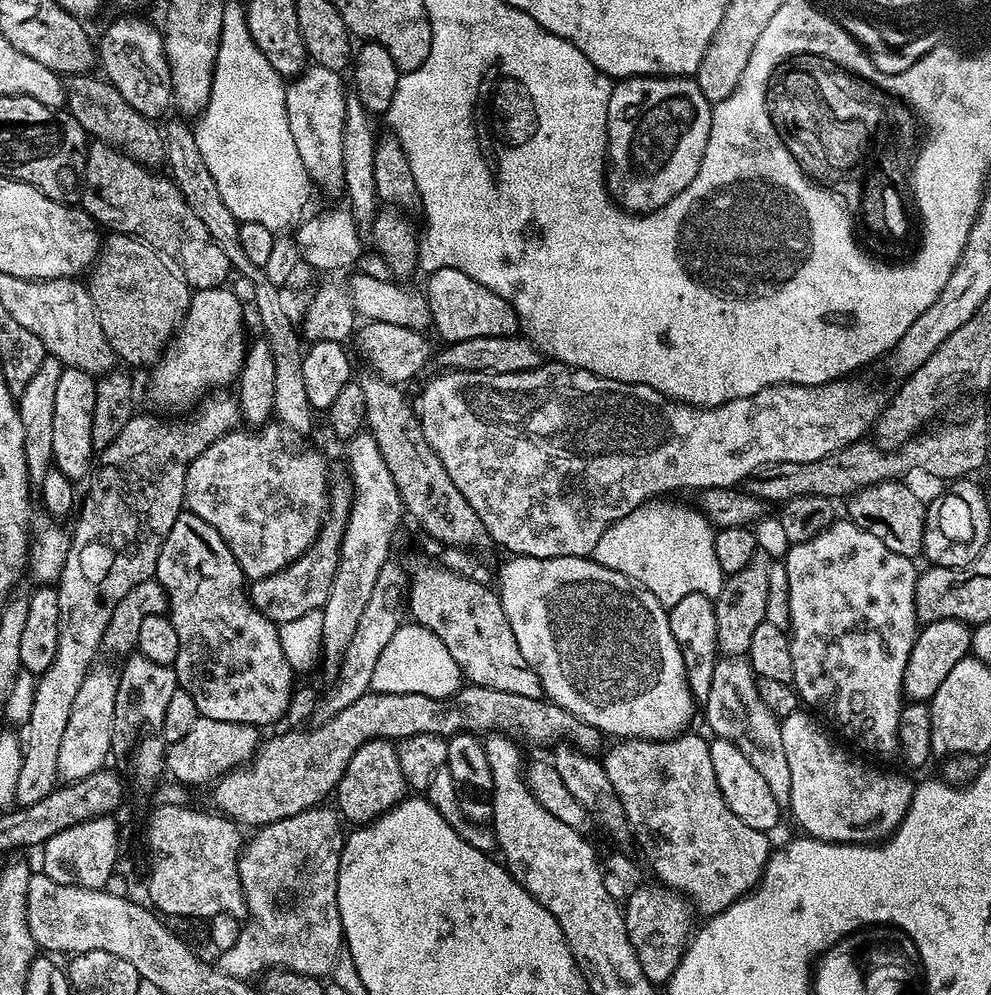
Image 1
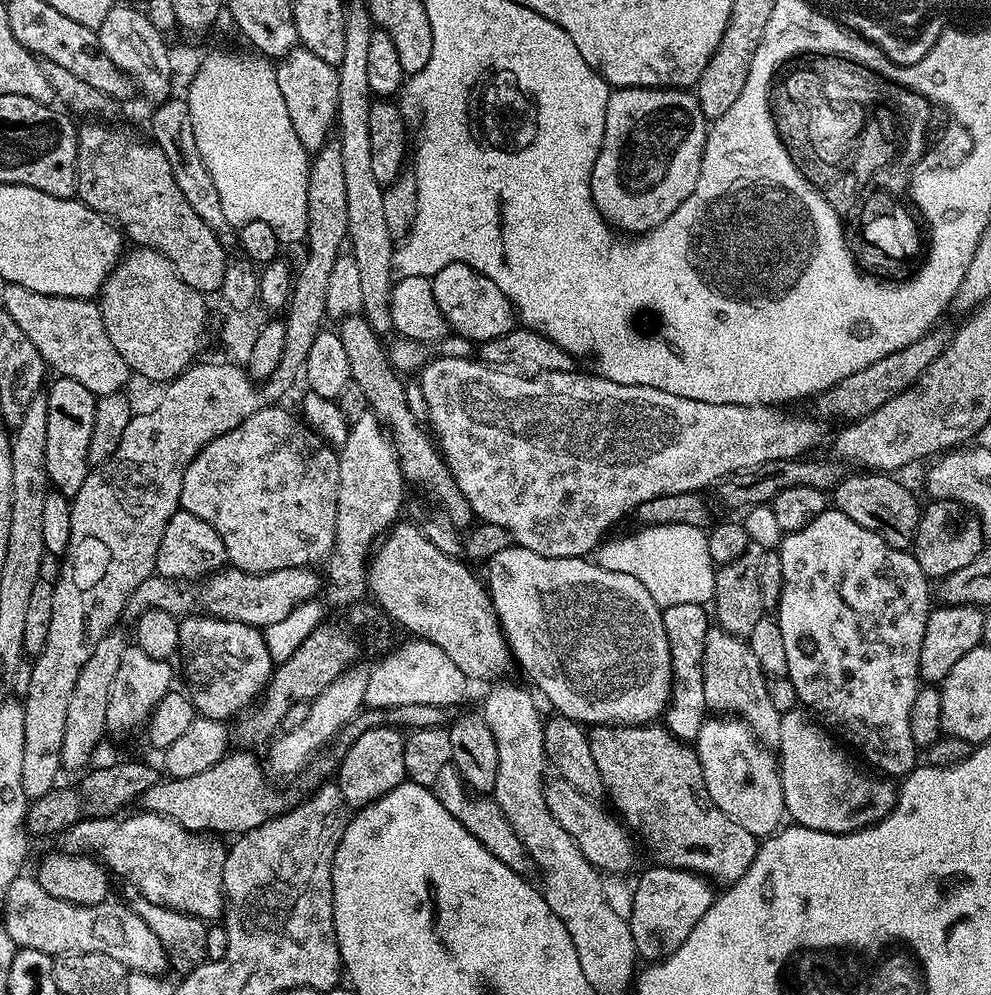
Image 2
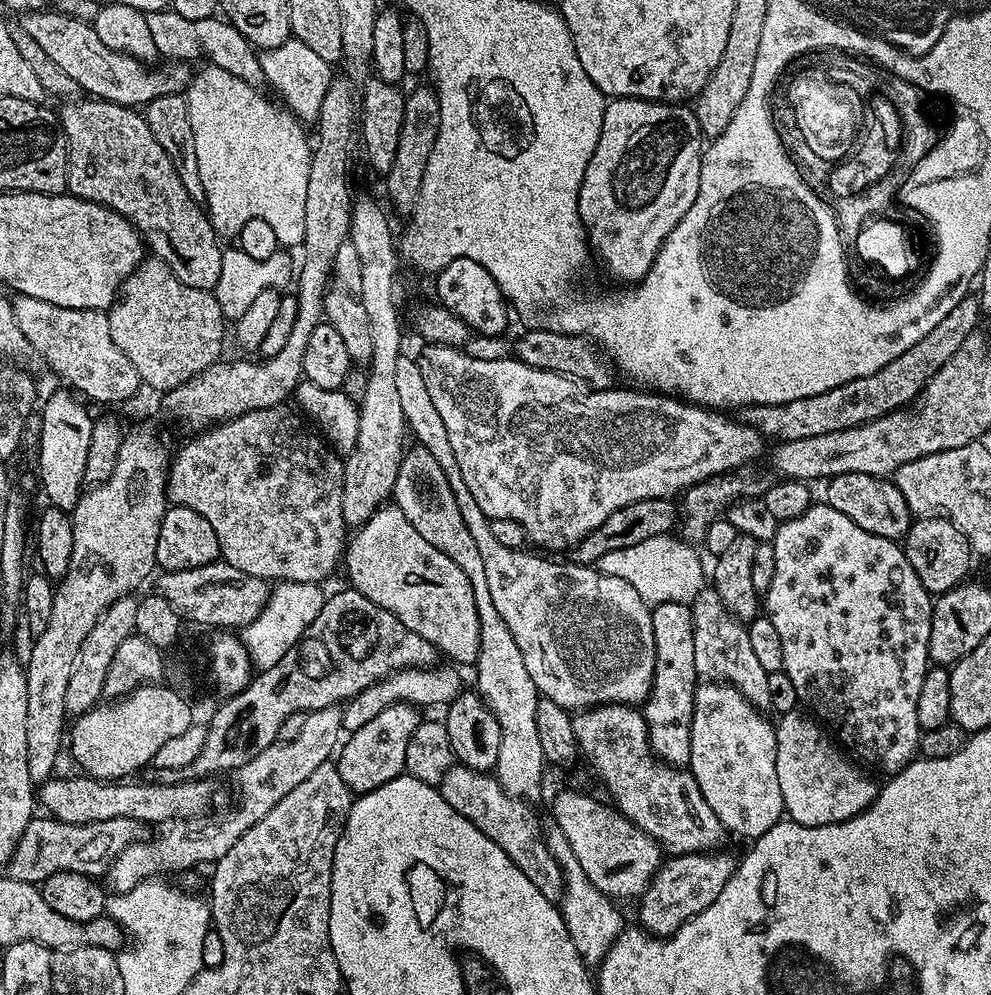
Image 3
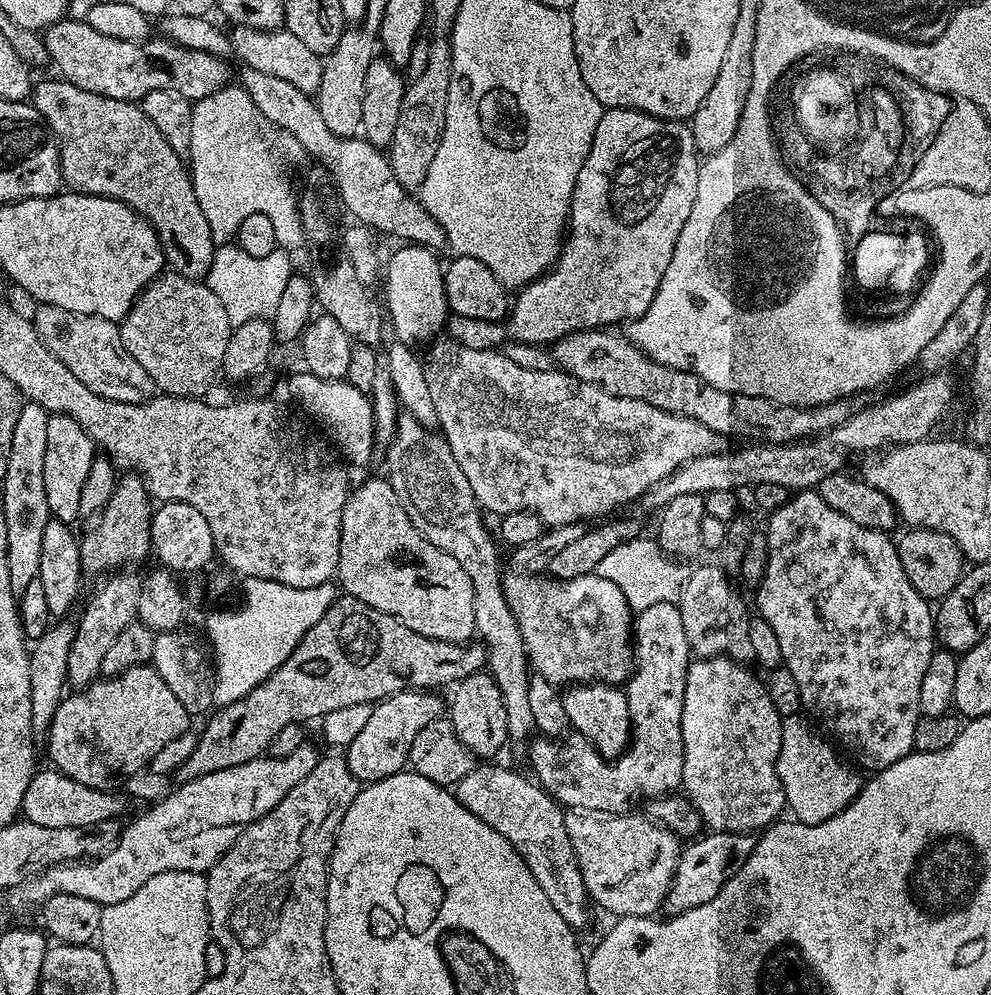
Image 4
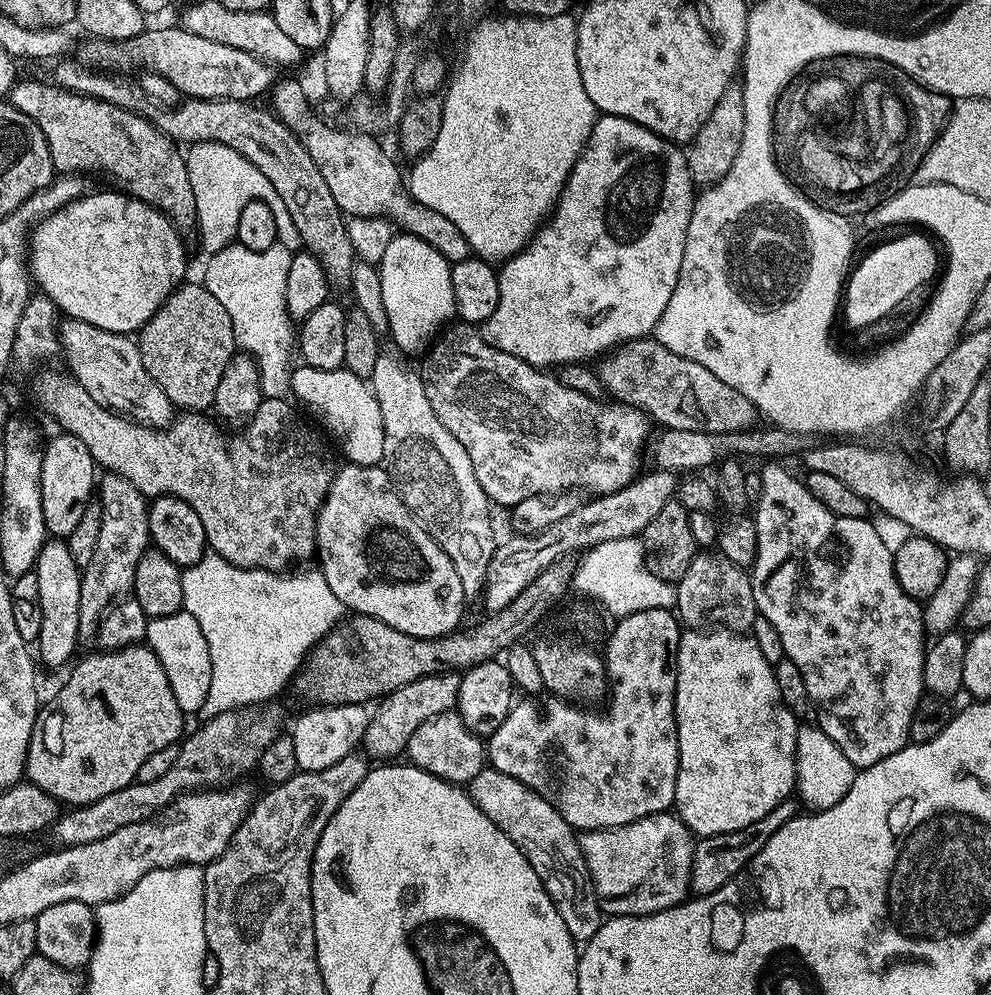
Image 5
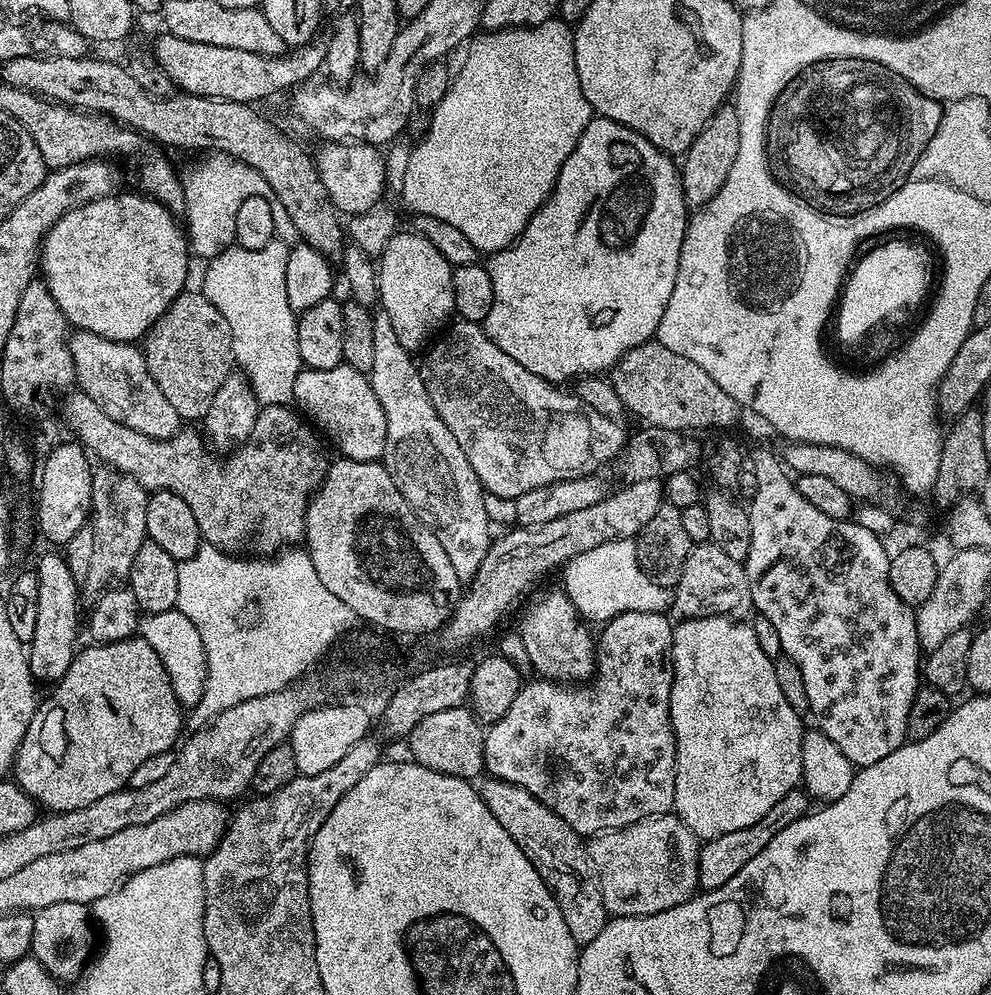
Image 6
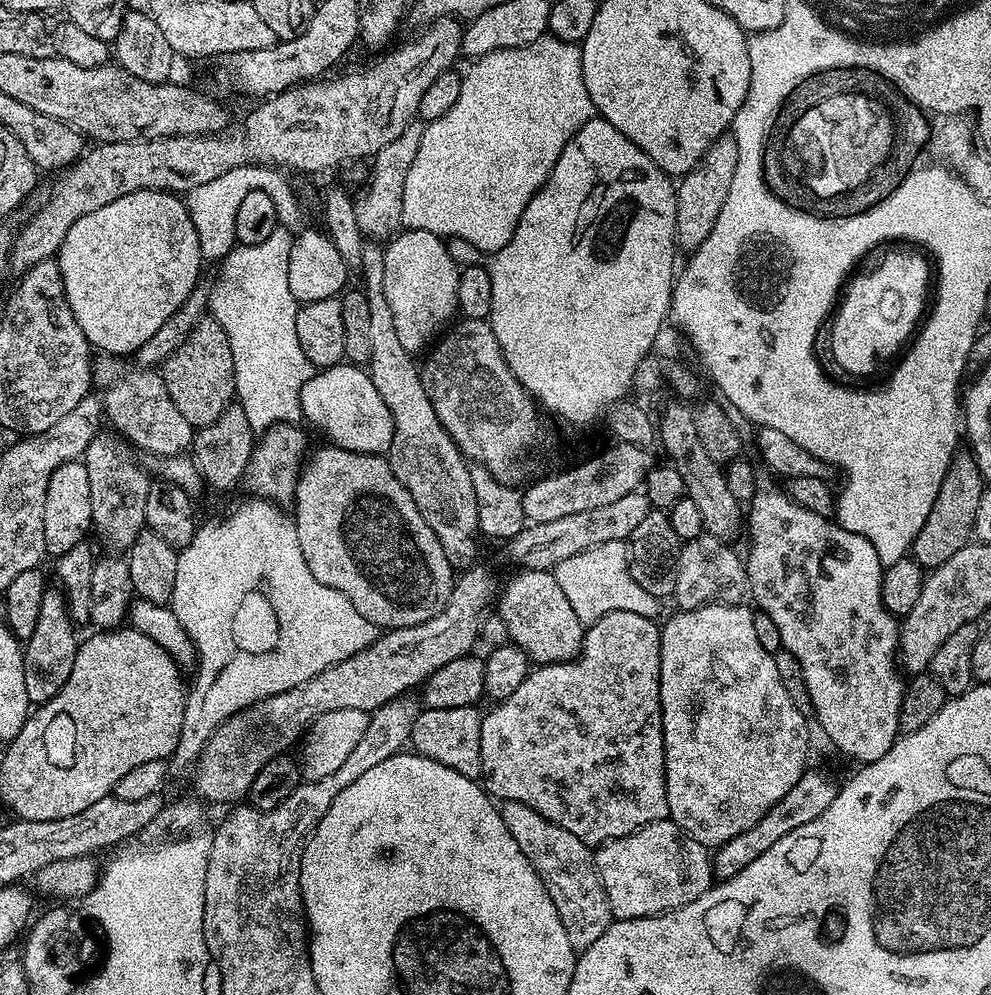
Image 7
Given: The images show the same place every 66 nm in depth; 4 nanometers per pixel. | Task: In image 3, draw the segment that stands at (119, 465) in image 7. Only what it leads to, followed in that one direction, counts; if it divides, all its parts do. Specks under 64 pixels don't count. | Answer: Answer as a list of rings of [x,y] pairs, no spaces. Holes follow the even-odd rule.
[[[135,595],[118,598],[118,602],[114,602],[105,610],[102,618],[98,618],[94,630],[90,630],[90,634],[86,636],[86,642],[82,644],[82,650],[78,652],[74,670],[70,674],[70,686],[66,686],[66,710],[73,717],[81,716],[83,712],[88,712],[101,703],[106,670],[114,658],[114,650],[118,650],[121,645],[122,638],[134,635],[139,605],[140,600]]]

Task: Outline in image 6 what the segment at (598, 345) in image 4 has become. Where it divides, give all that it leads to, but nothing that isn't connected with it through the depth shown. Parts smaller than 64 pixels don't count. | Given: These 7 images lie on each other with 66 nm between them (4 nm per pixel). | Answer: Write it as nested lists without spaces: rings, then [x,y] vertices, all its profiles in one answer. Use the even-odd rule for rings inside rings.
[[[656,338],[627,352],[611,369],[610,383],[621,405],[653,428],[683,433],[692,430],[688,428],[732,428],[742,413],[741,404],[722,390],[698,362],[674,354],[674,350],[662,346]]]

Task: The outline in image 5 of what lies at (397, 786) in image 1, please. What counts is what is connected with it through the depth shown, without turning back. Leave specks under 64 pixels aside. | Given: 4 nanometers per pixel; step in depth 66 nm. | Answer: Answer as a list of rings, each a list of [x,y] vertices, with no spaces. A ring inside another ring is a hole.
[[[444,672],[438,676],[427,676],[418,678],[418,682],[410,682],[398,690],[394,690],[389,696],[383,697],[375,705],[374,711],[368,717],[366,734],[362,741],[362,748],[369,757],[376,759],[376,762],[392,762],[396,756],[407,749],[410,742],[410,734],[426,722],[426,718],[434,718],[434,714],[442,714],[455,709],[460,685],[461,673]]]

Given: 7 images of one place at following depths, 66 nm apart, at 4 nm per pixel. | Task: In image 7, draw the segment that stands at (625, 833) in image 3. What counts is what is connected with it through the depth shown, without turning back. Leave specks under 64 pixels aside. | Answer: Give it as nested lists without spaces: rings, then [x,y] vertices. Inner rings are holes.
[[[655,820],[595,849],[596,872],[618,920],[659,916],[686,902],[694,902],[714,883],[709,849],[671,820]]]

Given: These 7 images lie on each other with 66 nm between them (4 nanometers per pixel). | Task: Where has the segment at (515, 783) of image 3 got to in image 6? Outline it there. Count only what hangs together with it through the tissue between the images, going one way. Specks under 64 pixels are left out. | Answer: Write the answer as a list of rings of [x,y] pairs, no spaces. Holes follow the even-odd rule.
[[[383,310],[374,315],[374,366],[370,373],[372,392],[378,398],[382,410],[386,414],[386,450],[382,457],[384,469],[394,478],[394,486],[402,490],[402,498],[414,510],[414,514],[442,542],[442,550],[446,550],[446,558],[450,558],[450,566],[454,566],[454,574],[462,582],[471,582],[478,568],[482,566],[482,558],[486,558],[488,547],[492,545],[493,533],[488,533],[488,504],[486,493],[480,479],[474,474],[462,446],[458,446],[458,438],[450,434],[446,422],[434,410],[434,402],[430,402],[430,394],[420,376],[420,370],[413,353],[407,352],[398,342],[398,334],[394,334],[394,325],[390,323],[390,314]]]

